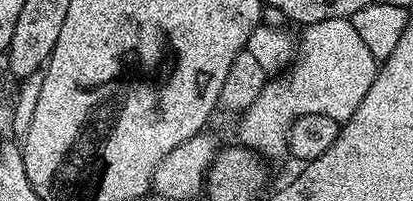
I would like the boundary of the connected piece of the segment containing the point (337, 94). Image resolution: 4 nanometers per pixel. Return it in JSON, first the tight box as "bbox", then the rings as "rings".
{"bbox":[237,17,379,158],"rings":[[[332,17],[319,23],[311,23],[300,30],[301,41],[296,42],[291,64],[280,75],[266,80],[258,98],[240,114],[241,126],[237,133],[240,144],[246,149],[253,150],[262,158],[277,157],[286,152],[289,144],[291,123],[303,115],[327,115],[339,123],[355,115],[355,107],[363,103],[363,95],[371,91],[371,83],[375,83],[379,68],[378,58],[367,51],[363,39],[359,39],[359,31],[355,31],[352,20],[347,17]]]}

